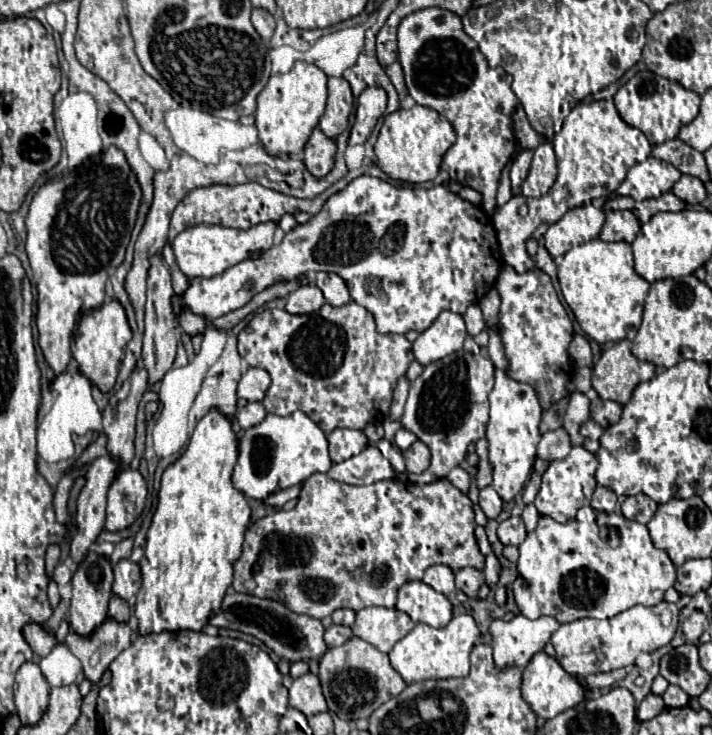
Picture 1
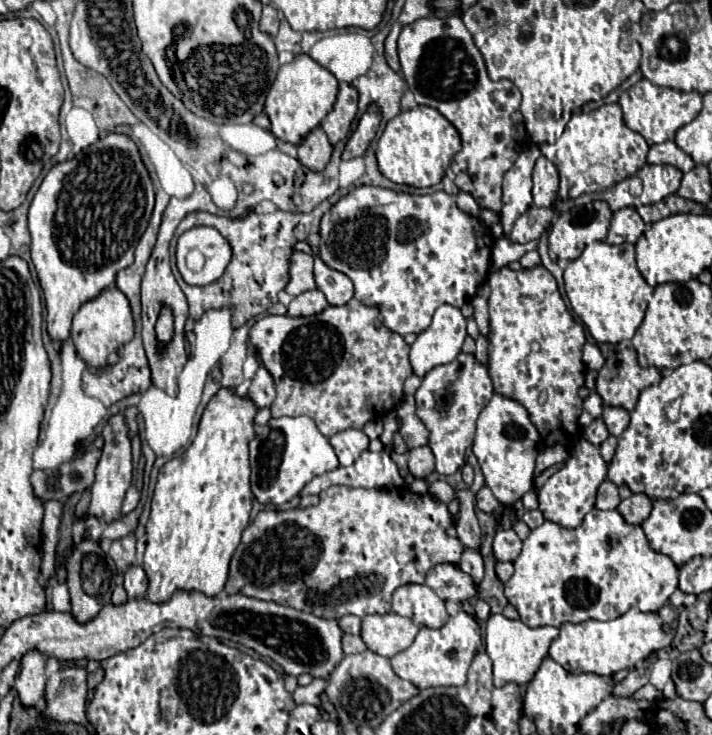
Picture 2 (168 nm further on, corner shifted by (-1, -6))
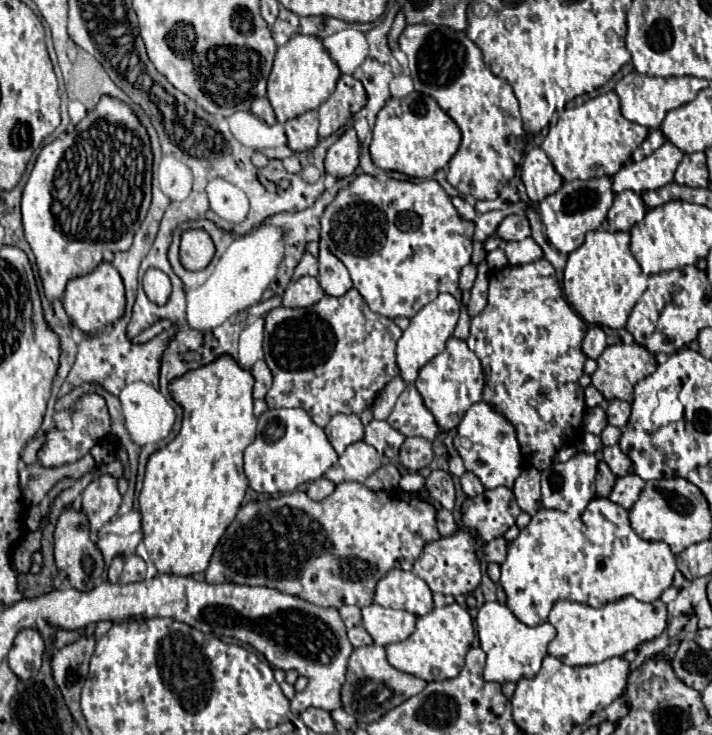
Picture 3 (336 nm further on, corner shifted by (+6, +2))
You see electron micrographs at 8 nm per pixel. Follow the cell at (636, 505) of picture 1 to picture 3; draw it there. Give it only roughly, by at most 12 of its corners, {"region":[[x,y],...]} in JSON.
{"region":[[628,472],[616,480],[608,498],[630,510],[644,480]]}

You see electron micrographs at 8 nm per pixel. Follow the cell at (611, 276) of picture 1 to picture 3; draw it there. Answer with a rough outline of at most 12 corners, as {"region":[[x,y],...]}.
{"region":[[626,232],[570,252],[564,294],[592,326],[624,328],[648,286]]}

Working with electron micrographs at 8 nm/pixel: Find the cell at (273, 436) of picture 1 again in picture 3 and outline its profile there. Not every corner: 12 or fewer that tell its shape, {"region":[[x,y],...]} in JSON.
{"region":[[302,408],[266,410],[244,450],[250,488],[294,492],[338,454]]}

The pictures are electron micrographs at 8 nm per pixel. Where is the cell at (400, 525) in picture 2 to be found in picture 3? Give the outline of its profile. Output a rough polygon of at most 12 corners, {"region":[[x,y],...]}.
{"region":[[412,492],[240,506],[204,578],[372,604],[438,540]]}

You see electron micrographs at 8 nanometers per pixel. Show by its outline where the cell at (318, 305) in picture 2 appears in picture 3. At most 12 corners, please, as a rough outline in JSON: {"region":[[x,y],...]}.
{"region":[[302,276],[286,288],[282,306],[308,308],[326,292]]}

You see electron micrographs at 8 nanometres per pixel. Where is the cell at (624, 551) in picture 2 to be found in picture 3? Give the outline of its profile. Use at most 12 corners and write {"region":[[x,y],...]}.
{"region":[[596,498],[578,520],[540,508],[500,568],[506,606],[546,622],[670,588],[668,544]]}

